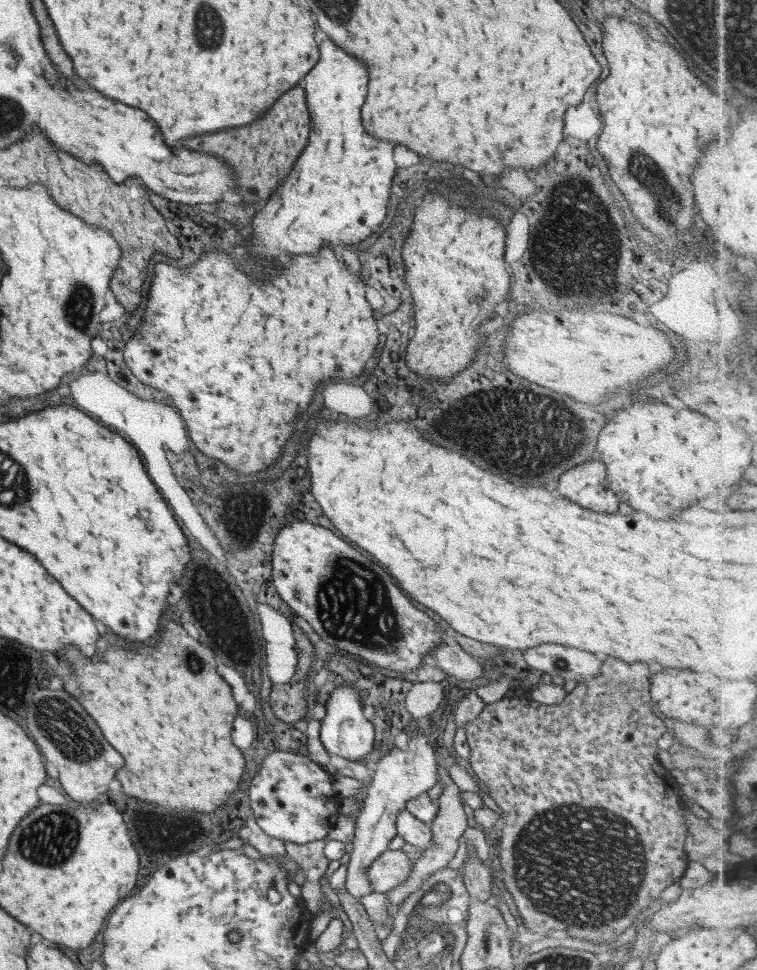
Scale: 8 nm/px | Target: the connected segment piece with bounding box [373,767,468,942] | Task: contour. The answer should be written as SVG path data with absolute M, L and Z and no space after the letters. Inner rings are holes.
M438 767L436 770L438 774L437 782L441 782L444 787L442 793L438 797L437 812L435 819L429 824L432 834L432 844L423 849L423 853L417 857L417 859L411 859L412 867L408 870L410 873L406 876L406 881L402 882L395 888L389 888L388 900L390 906L388 907L389 918L386 920L385 925L374 925L374 931L376 932L377 939L381 942L390 933L392 927L392 916L399 909L398 906L402 904L404 898L411 893L414 893L423 884L423 881L431 876L433 872L446 866L447 862L453 858L455 850L457 850L457 842L459 842L459 836L461 836L467 828L467 818L465 812L463 812L463 802L460 801L459 790L451 781L451 775L443 767Z

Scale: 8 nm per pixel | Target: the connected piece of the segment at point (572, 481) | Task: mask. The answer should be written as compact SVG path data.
M601 461L583 462L559 476L557 492L585 510L616 512L619 500L609 490L605 469Z

